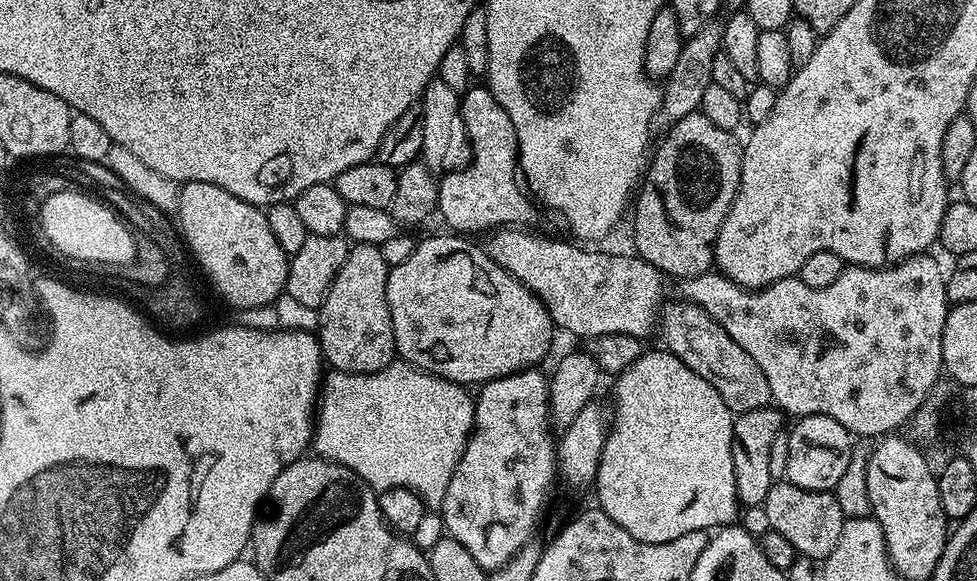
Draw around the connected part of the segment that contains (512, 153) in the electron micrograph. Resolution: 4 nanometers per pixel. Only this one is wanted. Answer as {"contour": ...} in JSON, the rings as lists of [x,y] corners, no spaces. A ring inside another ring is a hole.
{"contour":[[[473,86],[463,93],[460,109],[462,122],[468,131],[468,141],[472,143],[472,161],[465,168],[445,172],[439,177],[438,216],[456,234],[487,234],[505,226],[527,225],[527,220],[532,216],[533,201],[522,191],[518,179],[518,142],[510,114],[498,106],[498,98],[494,98],[487,86]]]}

